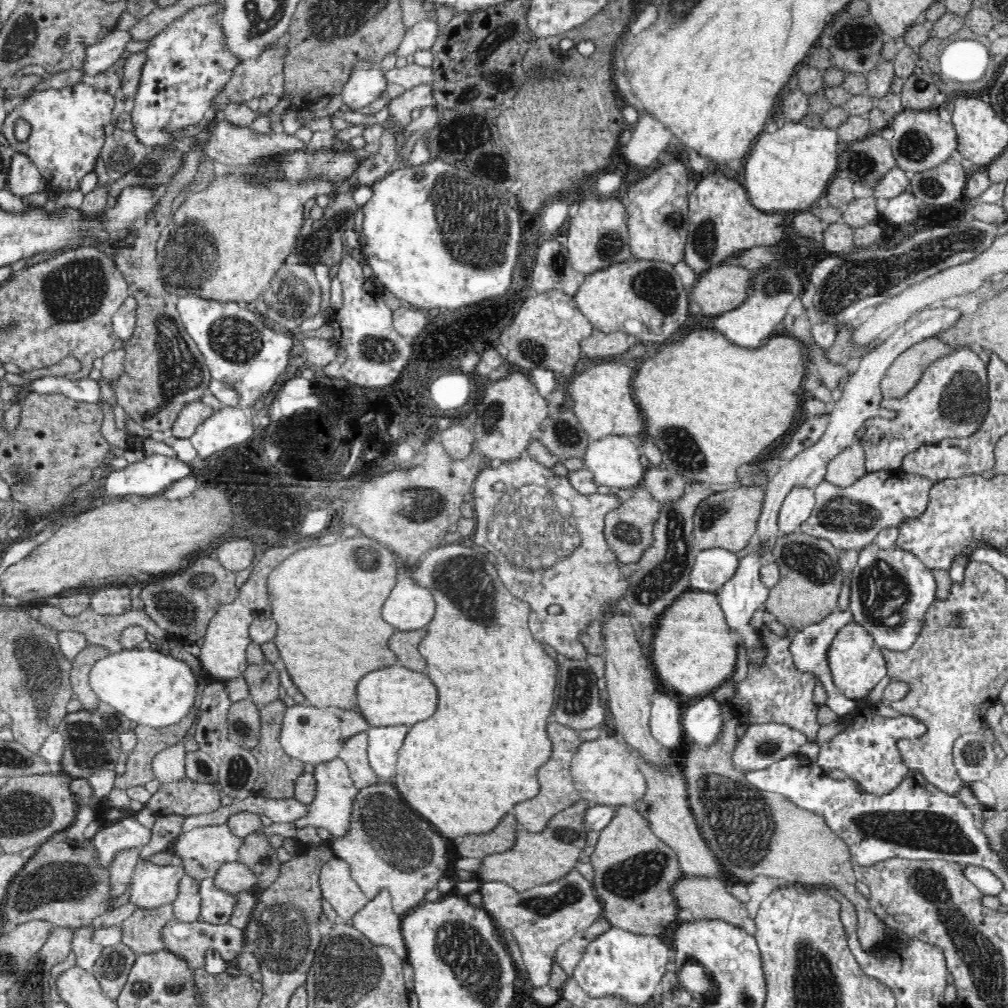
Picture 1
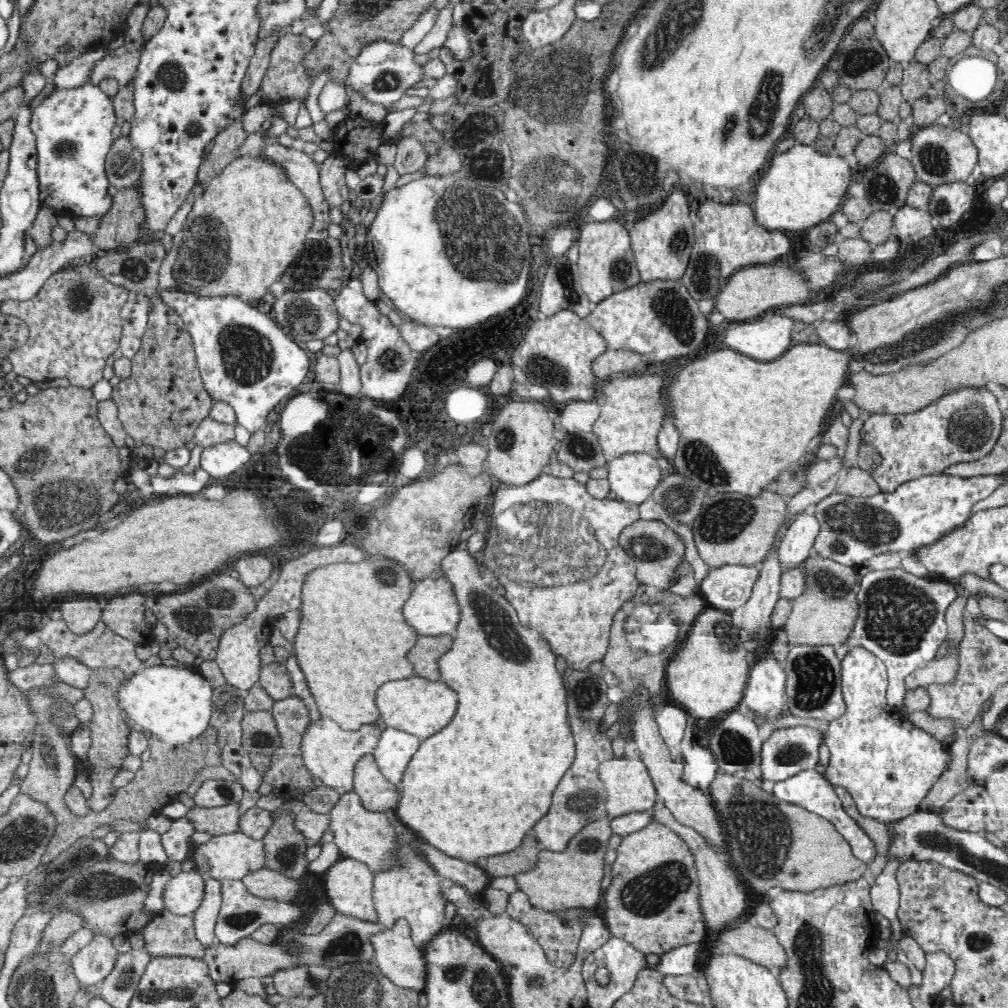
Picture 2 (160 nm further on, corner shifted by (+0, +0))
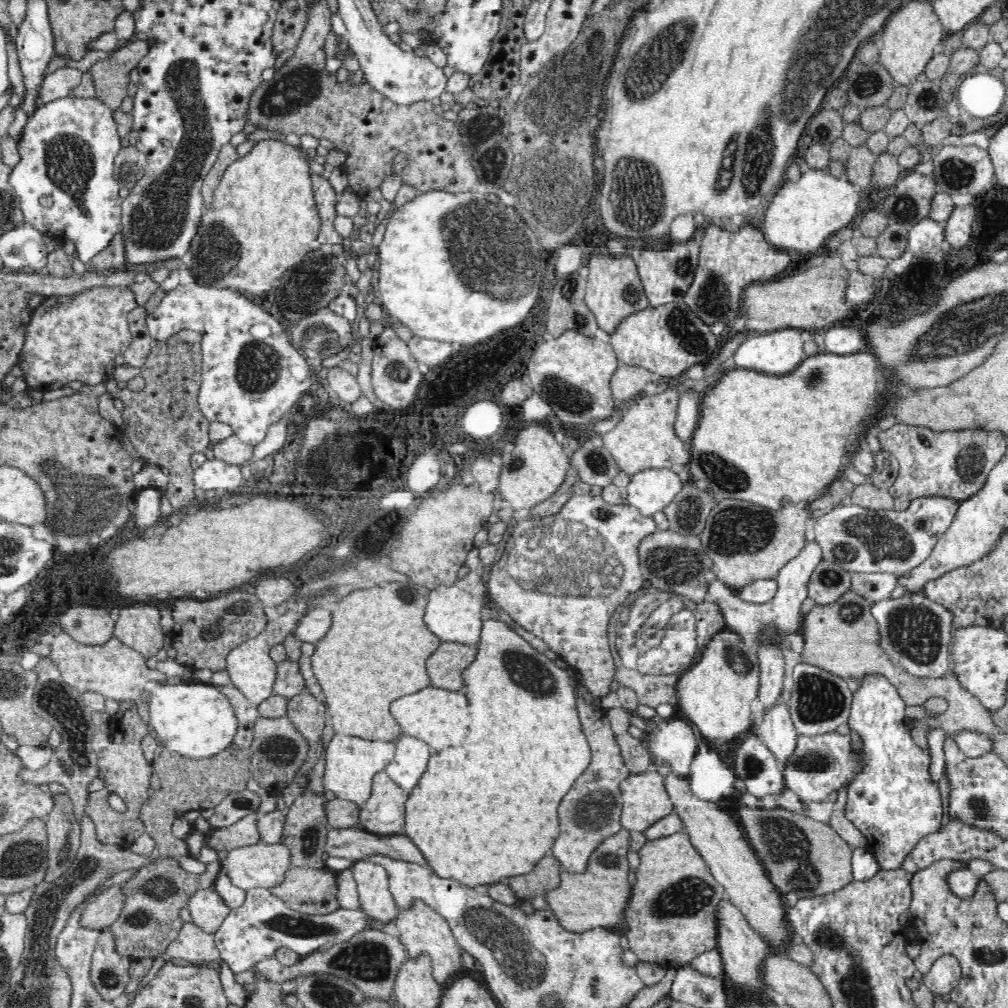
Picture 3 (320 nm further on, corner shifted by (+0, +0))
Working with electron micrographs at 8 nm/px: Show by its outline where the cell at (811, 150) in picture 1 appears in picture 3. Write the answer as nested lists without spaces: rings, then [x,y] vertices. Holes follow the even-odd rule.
[[[808,170],[800,182],[784,180],[768,204],[760,230],[766,242],[782,251],[796,252],[810,258],[826,248],[828,240],[841,229],[852,227],[861,215],[858,212],[860,195],[850,181],[842,182],[828,171]]]

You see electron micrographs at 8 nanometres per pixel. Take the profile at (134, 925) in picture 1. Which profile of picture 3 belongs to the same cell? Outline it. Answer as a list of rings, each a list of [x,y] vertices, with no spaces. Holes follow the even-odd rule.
[[[186,921],[182,922],[176,938],[163,945],[166,946],[168,960],[182,958],[188,962],[202,963],[212,962],[220,957],[215,936]]]

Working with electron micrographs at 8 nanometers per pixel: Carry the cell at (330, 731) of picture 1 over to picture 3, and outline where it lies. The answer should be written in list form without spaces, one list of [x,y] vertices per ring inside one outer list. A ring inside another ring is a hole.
[[[336,734],[328,744],[326,752],[326,774],[324,774],[325,791],[334,793],[337,798],[350,800],[359,807],[371,795],[371,786],[374,776],[387,768],[386,762],[395,756],[395,744],[389,741],[376,739],[363,740],[360,737]]]

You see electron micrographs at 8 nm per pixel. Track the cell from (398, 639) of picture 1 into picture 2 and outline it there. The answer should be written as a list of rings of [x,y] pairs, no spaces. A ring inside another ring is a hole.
[[[451,635],[419,636],[416,644],[408,650],[408,660],[414,667],[414,672],[428,680],[440,680],[438,658],[450,648]]]

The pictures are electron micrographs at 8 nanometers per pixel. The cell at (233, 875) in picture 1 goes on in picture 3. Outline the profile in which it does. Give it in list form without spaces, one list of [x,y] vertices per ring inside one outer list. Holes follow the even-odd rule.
[[[291,867],[286,870],[282,884],[268,888],[274,896],[282,899],[288,908],[298,910],[304,914],[328,914],[340,907],[335,898],[336,872],[310,867]]]

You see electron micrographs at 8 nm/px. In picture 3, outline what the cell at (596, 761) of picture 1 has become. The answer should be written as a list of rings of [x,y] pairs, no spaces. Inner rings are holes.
[[[652,767],[641,774],[631,774],[619,782],[621,792],[620,809],[617,817],[627,831],[644,832],[654,822],[674,813],[666,787],[665,778],[660,770]]]

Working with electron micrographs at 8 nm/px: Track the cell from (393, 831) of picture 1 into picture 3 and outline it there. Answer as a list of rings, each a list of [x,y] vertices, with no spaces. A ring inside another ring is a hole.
[[[412,900],[406,908],[398,906],[398,916],[394,918],[391,926],[402,944],[408,949],[409,956],[416,958],[422,954],[427,957],[432,974],[441,989],[442,984],[446,984],[446,980],[454,976],[454,972],[460,972],[464,968],[460,955],[461,946],[457,943],[449,922],[421,900]]]

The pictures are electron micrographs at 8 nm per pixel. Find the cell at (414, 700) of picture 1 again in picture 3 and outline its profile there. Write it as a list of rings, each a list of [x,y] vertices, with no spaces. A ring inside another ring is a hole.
[[[434,686],[407,693],[407,696],[391,702],[391,716],[402,728],[403,735],[422,740],[434,752],[450,748],[451,743],[458,743],[469,738],[461,738],[469,726],[470,703],[461,691],[446,690]]]

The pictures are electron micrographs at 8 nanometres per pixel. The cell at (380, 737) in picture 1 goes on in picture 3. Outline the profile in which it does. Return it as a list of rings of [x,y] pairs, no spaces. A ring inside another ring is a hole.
[[[407,735],[394,744],[395,756],[386,762],[385,772],[399,788],[410,792],[427,770],[431,750],[422,740]]]

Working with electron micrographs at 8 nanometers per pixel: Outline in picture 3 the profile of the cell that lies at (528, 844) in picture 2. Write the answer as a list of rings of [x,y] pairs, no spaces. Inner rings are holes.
[[[547,855],[535,865],[532,872],[506,878],[505,882],[521,900],[533,896],[546,896],[546,892],[558,888],[561,870],[560,862],[552,855]]]

